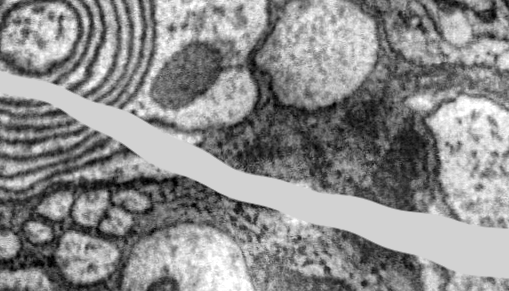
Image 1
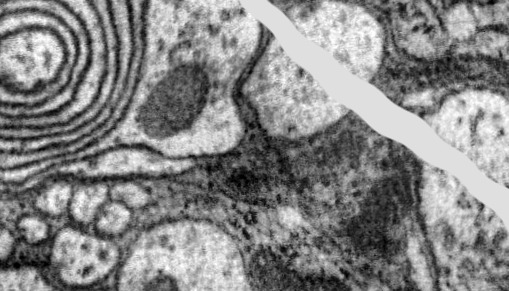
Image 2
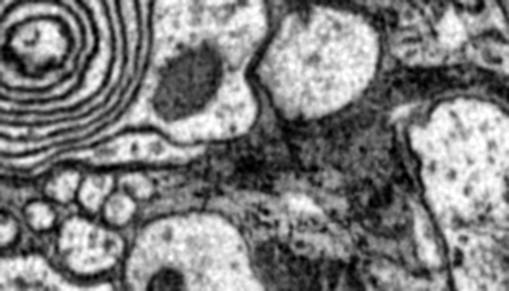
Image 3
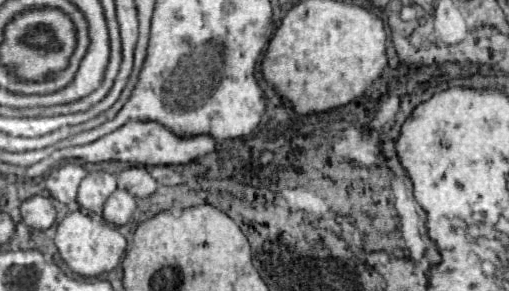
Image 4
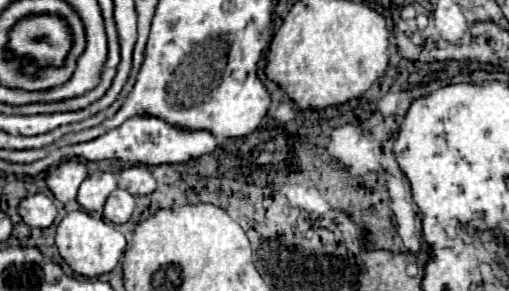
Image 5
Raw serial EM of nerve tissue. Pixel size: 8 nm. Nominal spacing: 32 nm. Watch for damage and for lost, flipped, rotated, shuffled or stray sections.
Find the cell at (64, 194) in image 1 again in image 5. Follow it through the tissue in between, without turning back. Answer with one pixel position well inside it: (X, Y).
(64, 184)

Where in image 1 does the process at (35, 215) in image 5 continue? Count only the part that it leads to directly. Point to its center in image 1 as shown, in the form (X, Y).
(39, 231)

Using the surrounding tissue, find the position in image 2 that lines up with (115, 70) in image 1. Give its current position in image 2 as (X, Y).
(101, 96)

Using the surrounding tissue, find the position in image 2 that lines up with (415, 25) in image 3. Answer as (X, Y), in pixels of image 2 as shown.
(422, 14)

